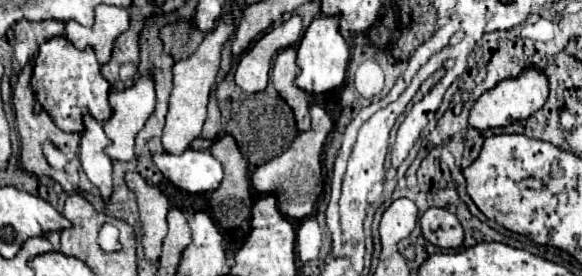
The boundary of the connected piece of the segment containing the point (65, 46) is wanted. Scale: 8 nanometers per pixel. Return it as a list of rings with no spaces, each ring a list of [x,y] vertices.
[[[56,36],[40,46],[38,56],[34,60],[32,88],[42,108],[64,132],[82,132],[84,130],[82,116],[86,112],[90,112],[98,122],[104,122],[112,116],[112,108],[108,104],[110,84],[100,72],[100,64],[94,56],[94,50],[92,48],[78,50],[64,36]]]

